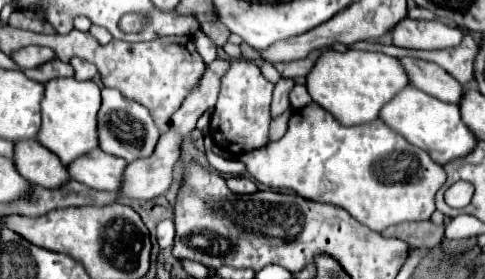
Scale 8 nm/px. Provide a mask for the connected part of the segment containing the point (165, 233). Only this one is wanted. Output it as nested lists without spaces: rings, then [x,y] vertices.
[[[170,219],[162,221],[162,223],[158,225],[158,229],[156,229],[158,245],[160,245],[162,249],[172,247],[172,243],[174,243],[174,235],[176,235],[176,229],[174,229],[174,221],[170,221]]]

